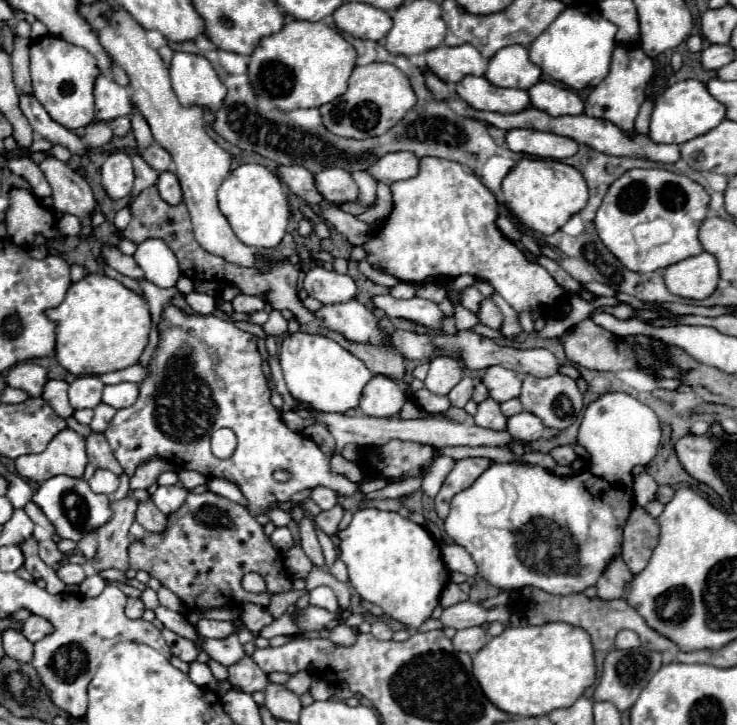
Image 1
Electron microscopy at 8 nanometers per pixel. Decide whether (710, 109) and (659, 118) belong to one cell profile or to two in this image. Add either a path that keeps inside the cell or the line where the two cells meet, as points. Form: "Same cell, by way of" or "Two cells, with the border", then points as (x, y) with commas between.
Same cell, by way of (685, 109)

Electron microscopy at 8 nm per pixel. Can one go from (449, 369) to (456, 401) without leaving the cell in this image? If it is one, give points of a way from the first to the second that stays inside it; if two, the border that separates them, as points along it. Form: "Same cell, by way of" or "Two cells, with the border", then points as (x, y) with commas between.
Two cells, with the border (447, 396), (449, 391), (466, 374)

